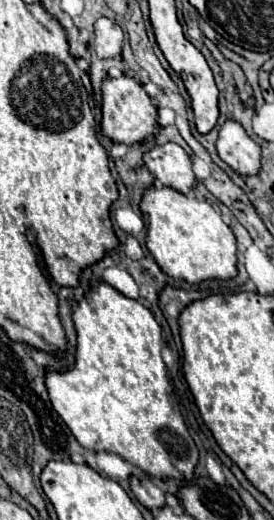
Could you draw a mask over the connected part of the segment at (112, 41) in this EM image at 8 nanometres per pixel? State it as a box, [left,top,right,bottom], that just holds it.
[95,17,123,59]

